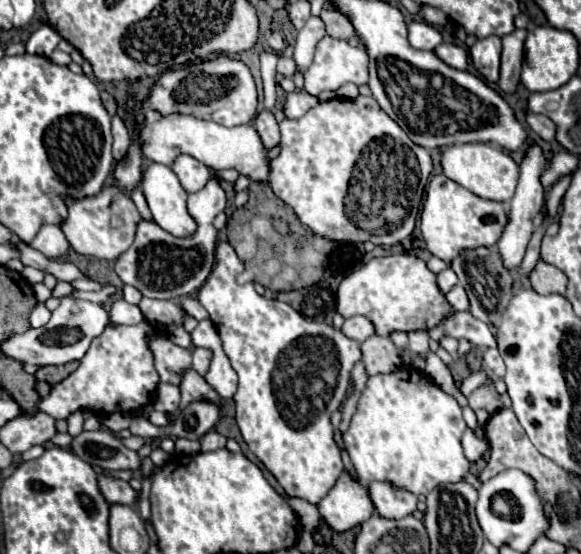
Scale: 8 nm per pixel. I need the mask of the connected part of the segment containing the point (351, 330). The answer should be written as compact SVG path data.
M357 315L357 317L345 319L345 323L341 327L341 333L345 333L345 337L349 337L357 343L363 343L367 337L371 337L375 333L375 329L363 315Z

